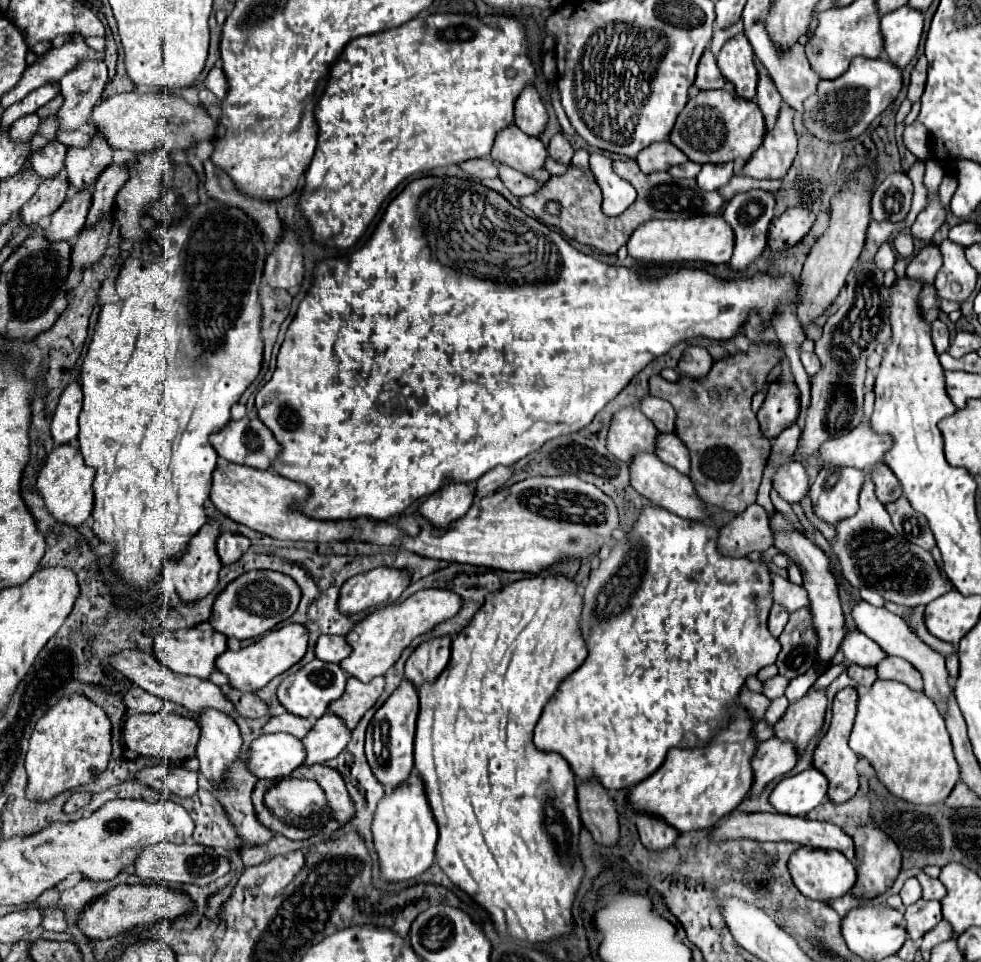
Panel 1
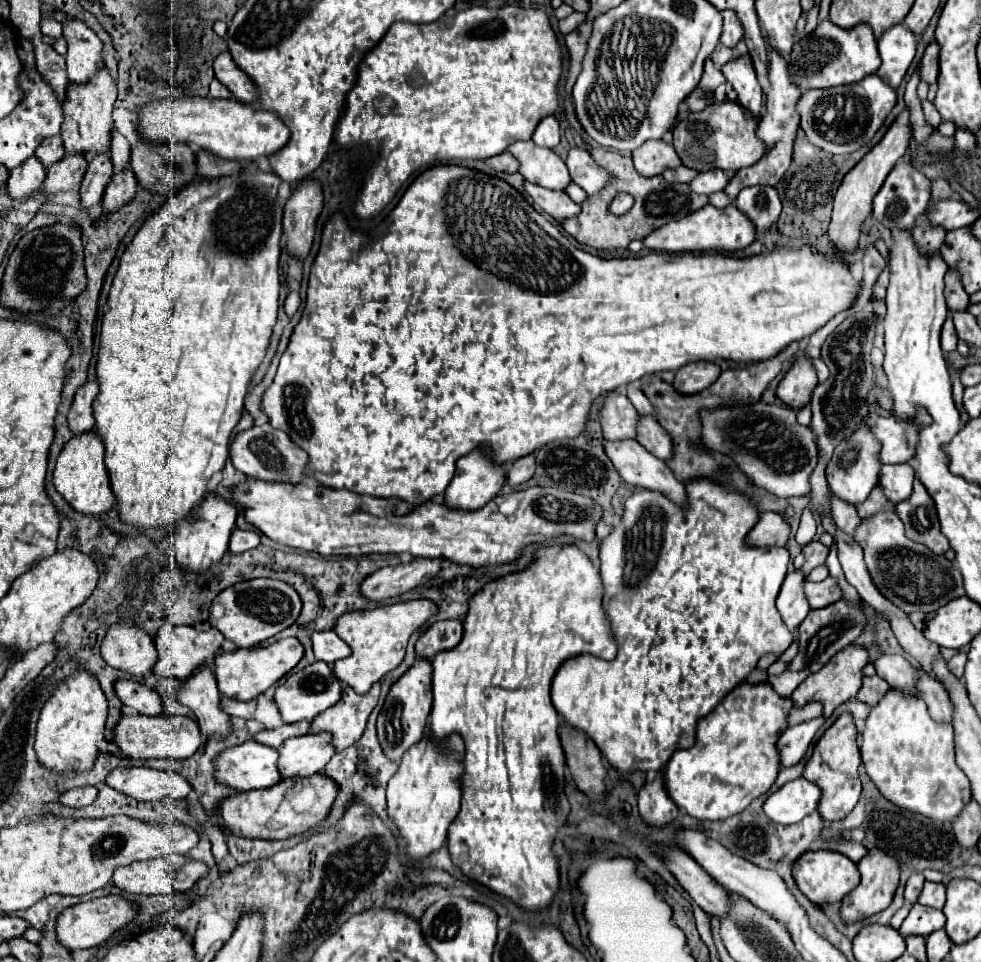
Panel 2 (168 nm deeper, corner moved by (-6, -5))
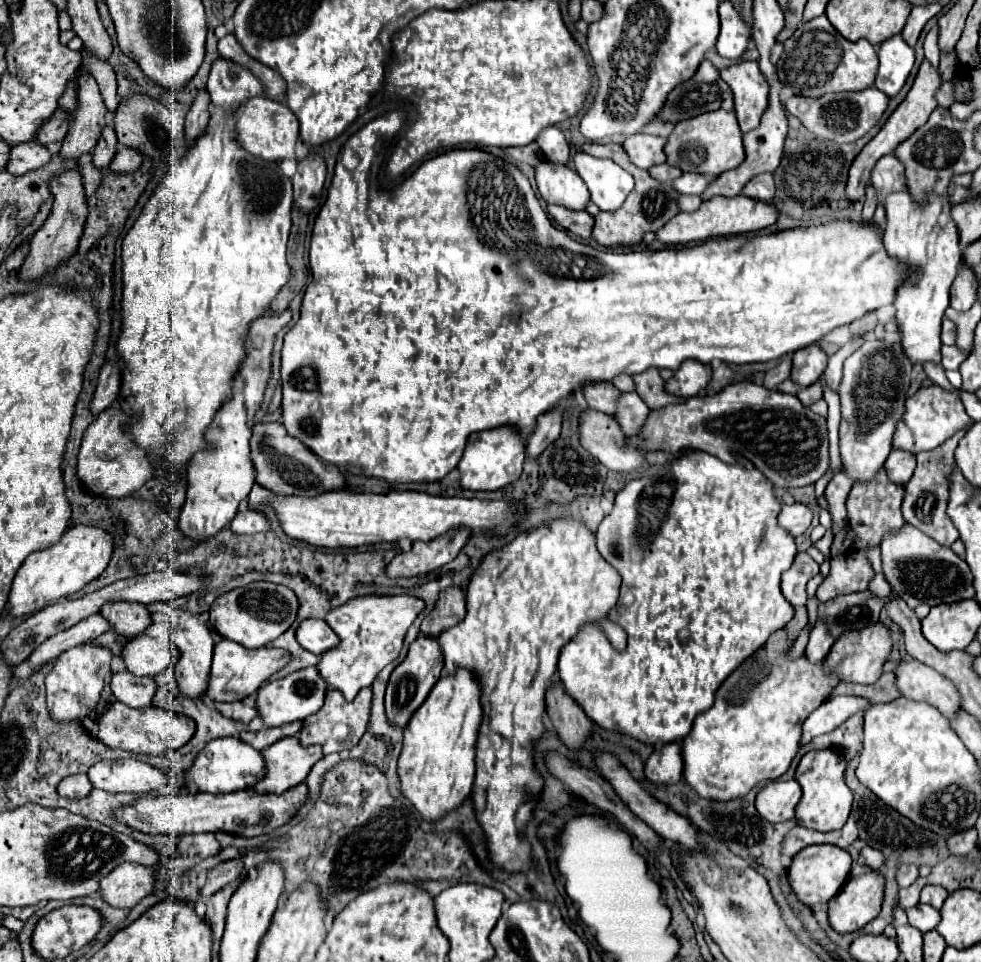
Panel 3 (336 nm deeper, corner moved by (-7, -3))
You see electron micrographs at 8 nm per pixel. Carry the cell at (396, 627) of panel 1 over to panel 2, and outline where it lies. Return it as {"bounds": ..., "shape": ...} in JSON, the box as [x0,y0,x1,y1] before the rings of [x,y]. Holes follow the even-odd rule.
{"bounds":[333,599,437,695],"shape":[[[417,599],[417,601],[399,601],[393,605],[381,605],[375,609],[363,609],[363,611],[351,611],[339,617],[335,621],[335,633],[351,647],[351,655],[347,659],[339,659],[333,663],[335,677],[339,677],[341,683],[349,685],[355,693],[363,695],[371,689],[373,683],[377,683],[385,673],[395,669],[403,657],[405,647],[411,637],[411,633],[429,621],[437,613],[437,605],[429,599]]]}

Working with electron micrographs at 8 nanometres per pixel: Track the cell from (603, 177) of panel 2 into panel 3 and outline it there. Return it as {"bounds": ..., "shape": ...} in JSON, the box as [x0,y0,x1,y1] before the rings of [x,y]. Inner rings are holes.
{"bounds":[572,151,634,211],"shape":[[[578,151],[572,161],[576,173],[590,191],[590,199],[600,207],[600,211],[616,211],[634,187],[632,175],[610,159],[596,159]]]}

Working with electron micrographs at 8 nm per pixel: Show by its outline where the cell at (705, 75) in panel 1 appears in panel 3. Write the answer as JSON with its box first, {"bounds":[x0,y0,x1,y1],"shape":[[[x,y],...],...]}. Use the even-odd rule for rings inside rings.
{"bounds":[658,61,728,123],"shape":[[[702,61],[696,75],[680,87],[676,87],[666,103],[664,111],[658,115],[668,123],[678,123],[708,111],[716,111],[722,105],[722,93],[728,89],[728,85],[718,75],[718,69],[710,61]]]}

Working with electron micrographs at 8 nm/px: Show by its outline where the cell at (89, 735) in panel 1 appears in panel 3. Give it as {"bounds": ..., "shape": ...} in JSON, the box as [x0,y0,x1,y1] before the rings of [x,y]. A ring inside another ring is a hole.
{"bounds":[46,645,112,723],"shape":[[[82,645],[64,651],[54,663],[54,669],[46,675],[46,709],[54,721],[82,723],[86,717],[94,717],[98,701],[104,689],[104,675],[110,671],[112,653],[104,647]]]}

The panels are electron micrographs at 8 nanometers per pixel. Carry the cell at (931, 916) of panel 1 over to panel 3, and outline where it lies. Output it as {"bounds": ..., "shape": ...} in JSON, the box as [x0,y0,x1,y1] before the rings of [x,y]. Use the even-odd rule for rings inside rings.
{"bounds":[906,905,940,933],"shape":[[[916,905],[916,907],[908,909],[906,913],[908,913],[910,925],[920,929],[922,933],[936,929],[936,925],[940,923],[940,911],[934,907],[928,907],[928,905]]]}

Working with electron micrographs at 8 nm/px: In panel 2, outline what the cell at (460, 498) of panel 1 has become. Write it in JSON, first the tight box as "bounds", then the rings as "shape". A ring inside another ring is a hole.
{"bounds":[445,449,505,509],"shape":[[[483,449],[469,453],[467,457],[459,457],[455,463],[455,477],[449,483],[445,491],[445,505],[455,509],[481,509],[489,499],[493,499],[499,489],[505,485],[505,467],[503,465],[491,465],[487,457],[483,457]]]}

